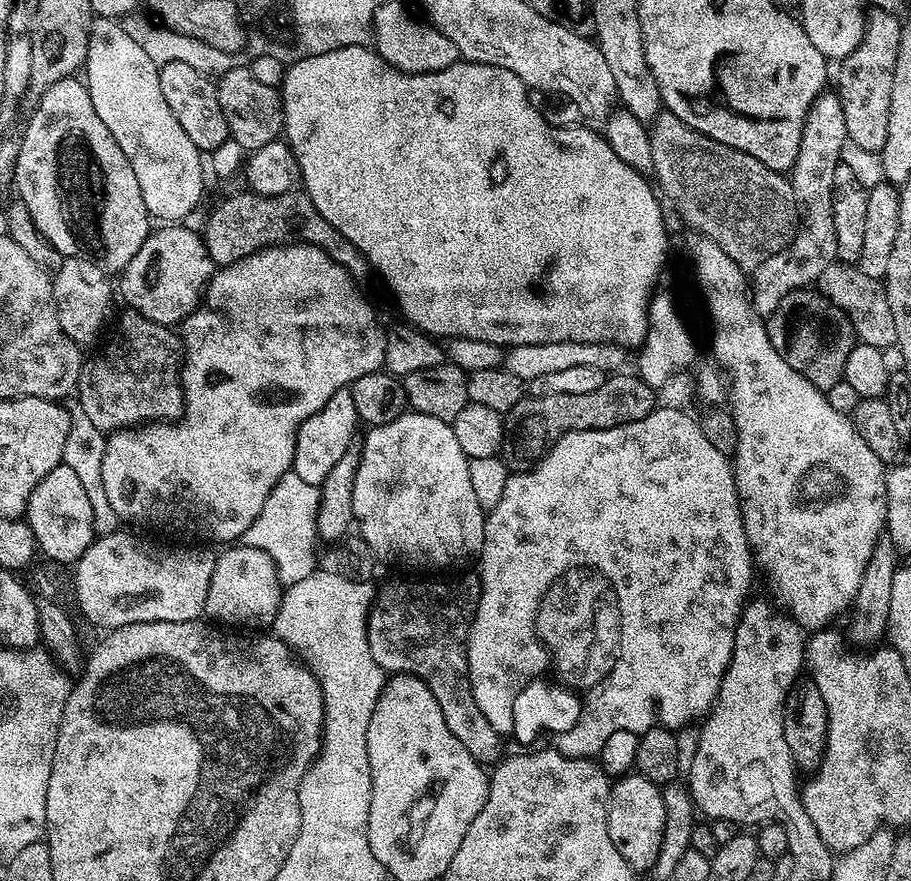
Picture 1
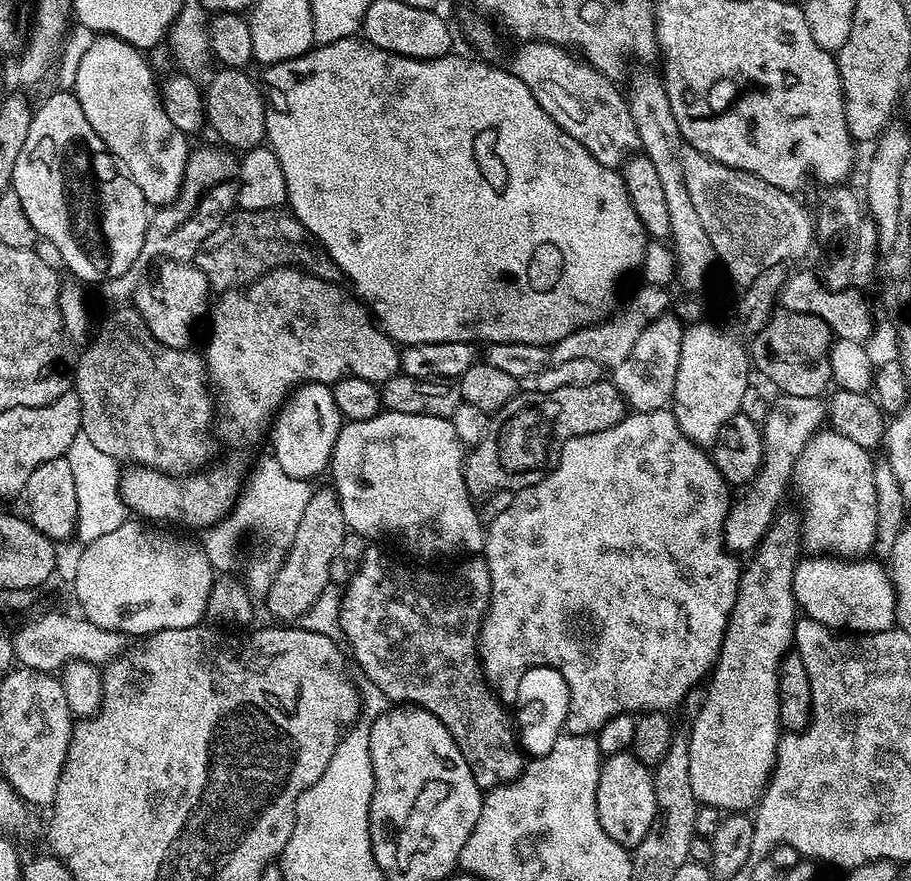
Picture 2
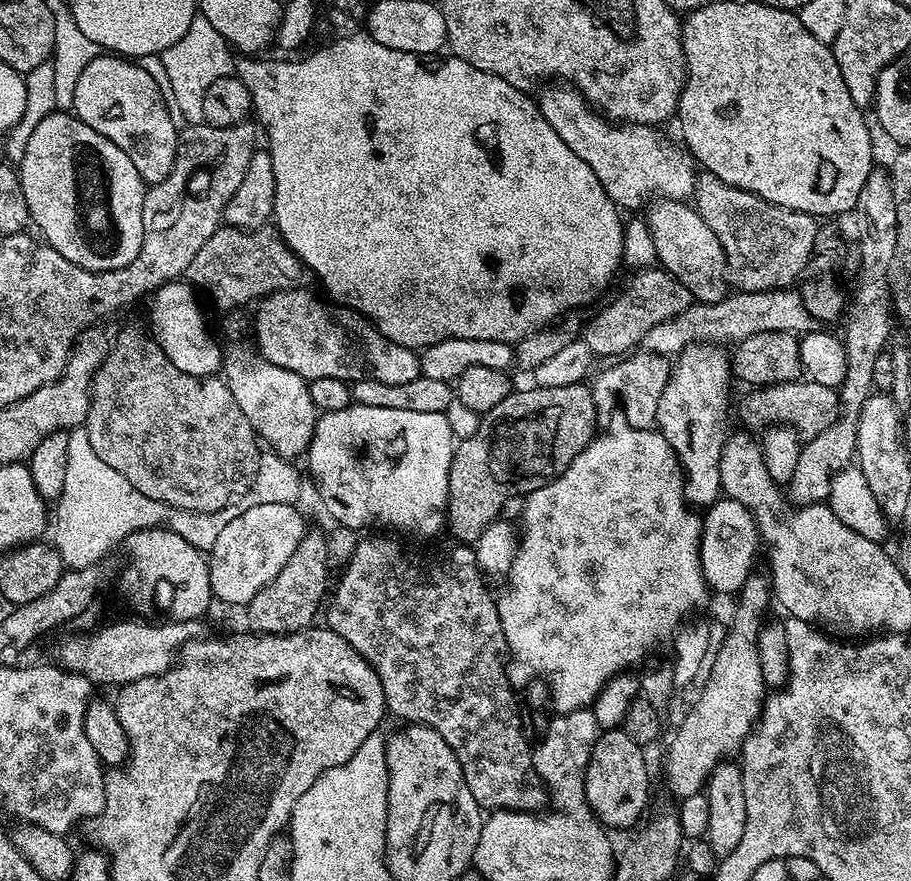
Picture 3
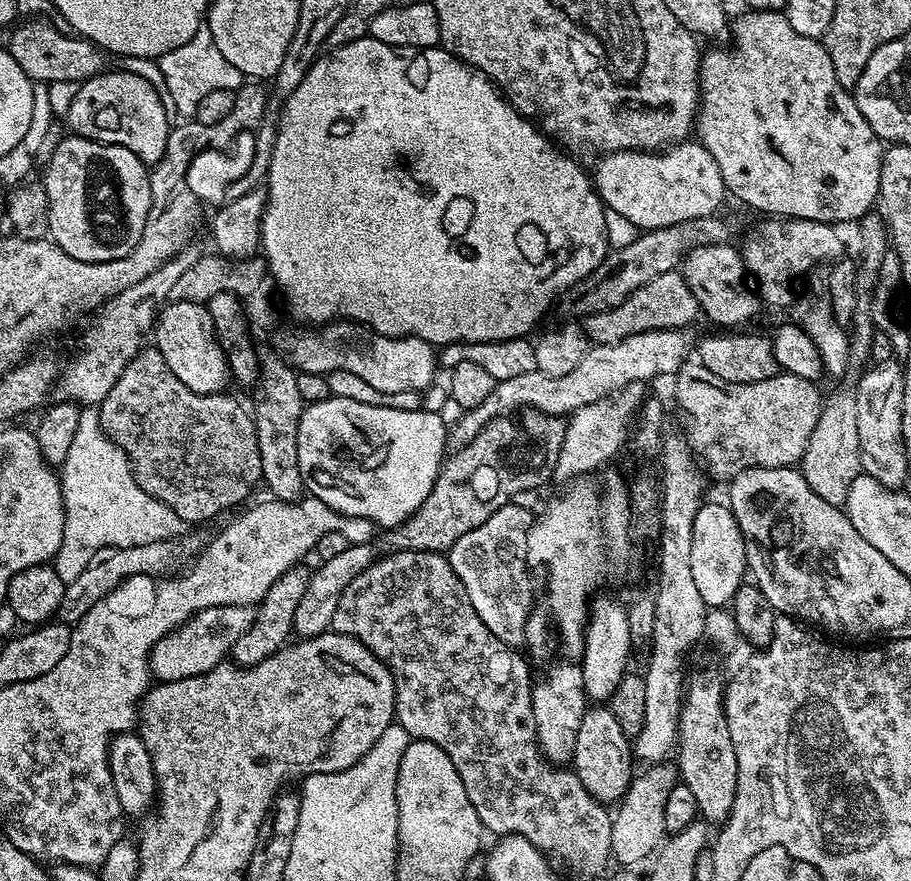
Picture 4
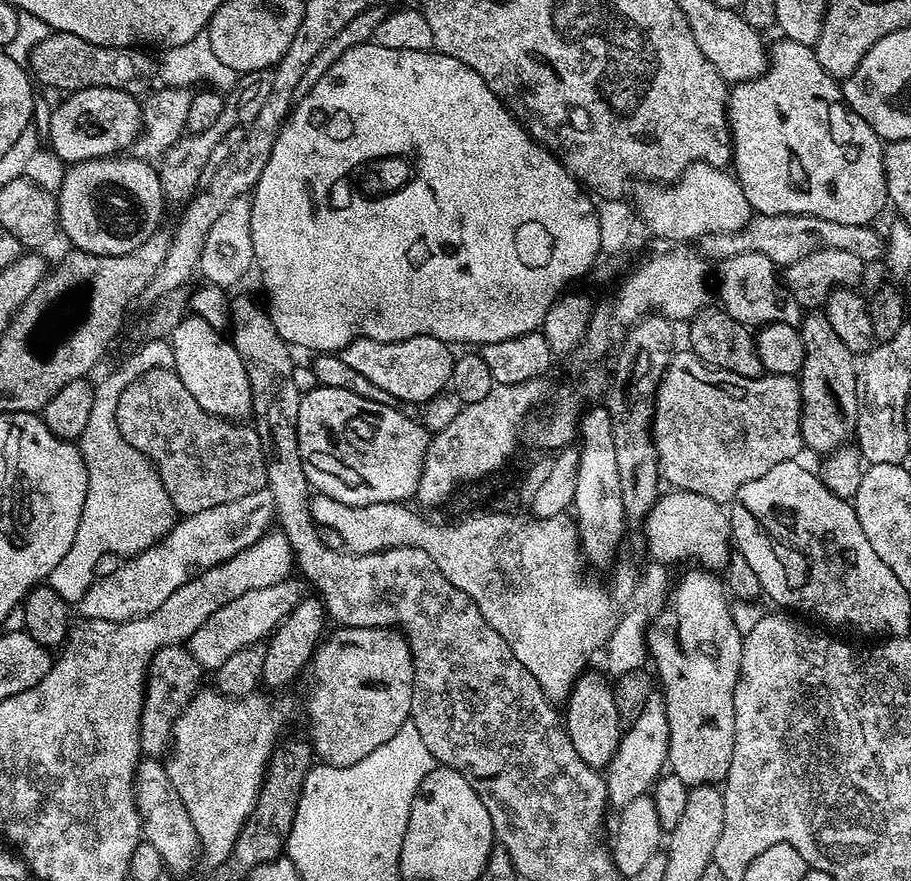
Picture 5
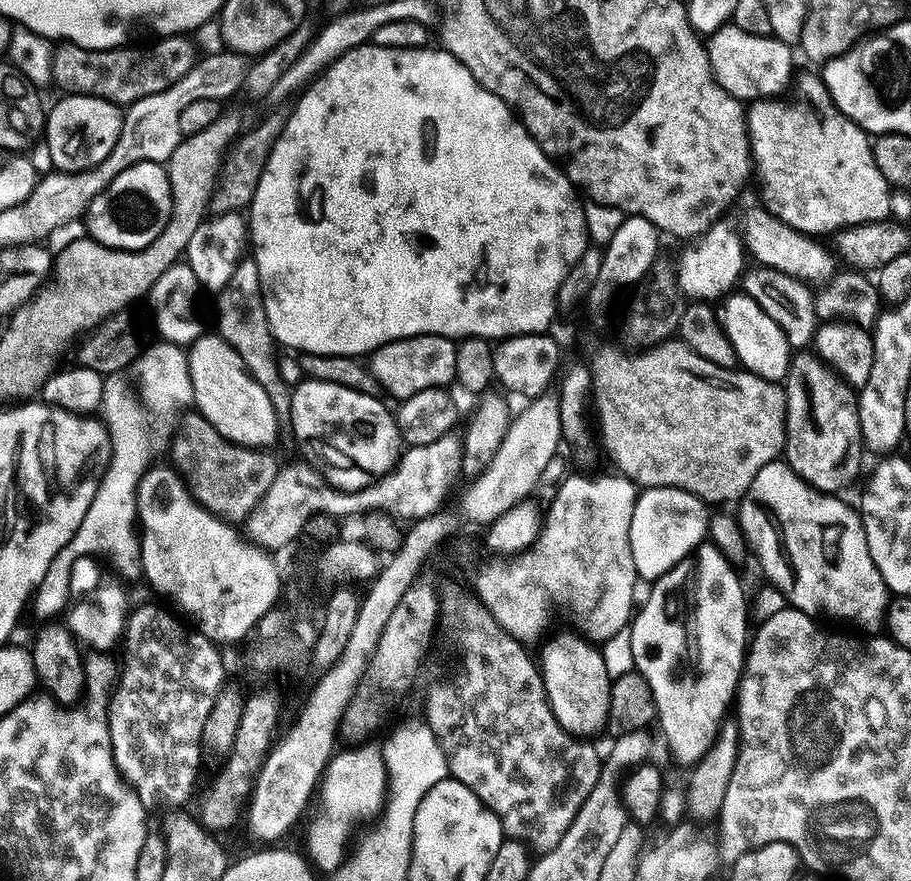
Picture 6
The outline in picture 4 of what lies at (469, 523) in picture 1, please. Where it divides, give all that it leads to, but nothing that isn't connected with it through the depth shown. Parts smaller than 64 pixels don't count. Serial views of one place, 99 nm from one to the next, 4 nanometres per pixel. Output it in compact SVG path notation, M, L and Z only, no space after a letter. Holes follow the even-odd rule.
M329 395L325 400L319 400L307 405L301 414L298 422L298 468L301 471L303 487L311 495L316 496L322 502L326 502L326 506L338 510L343 516L366 518L371 524L379 526L381 529L396 528L404 520L412 517L422 504L426 502L426 498L438 478L440 468L444 465L446 459L444 444L446 448L449 440L449 425L447 423L444 425L443 418L436 412L427 412L427 410L394 410L386 406L366 406L366 402L354 402L351 398L338 398L337 396Z

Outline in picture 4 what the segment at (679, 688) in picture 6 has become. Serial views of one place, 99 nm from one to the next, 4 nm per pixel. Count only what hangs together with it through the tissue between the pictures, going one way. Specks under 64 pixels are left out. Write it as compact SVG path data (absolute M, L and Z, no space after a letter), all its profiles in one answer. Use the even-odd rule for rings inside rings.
M702 670L687 679L679 716L676 768L681 781L694 794L697 811L705 823L718 826L732 812L737 793L738 764L724 712L724 680L712 670Z

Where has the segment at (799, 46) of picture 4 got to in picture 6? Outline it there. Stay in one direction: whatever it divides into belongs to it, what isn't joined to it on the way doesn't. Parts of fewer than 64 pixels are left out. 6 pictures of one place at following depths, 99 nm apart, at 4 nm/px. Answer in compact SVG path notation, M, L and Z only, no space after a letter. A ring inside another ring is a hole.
M808 72L800 80L804 104L785 98L759 99L747 109L748 141L752 144L752 163L755 175L760 175L764 187L763 207L774 213L782 223L813 238L823 232L835 234L855 224L869 224L890 216L890 185L878 170L872 153L869 133L857 126L830 98L828 87L819 75Z

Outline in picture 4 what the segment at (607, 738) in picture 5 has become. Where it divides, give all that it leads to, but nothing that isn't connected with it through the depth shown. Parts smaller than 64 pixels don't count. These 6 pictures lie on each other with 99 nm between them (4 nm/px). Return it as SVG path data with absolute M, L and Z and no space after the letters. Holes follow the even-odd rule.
M589 707L582 718L582 726L578 728L576 753L572 755L570 764L582 786L586 786L601 804L612 806L624 799L634 775L634 744L626 734L622 734L622 726L618 726L618 718L614 718L611 707Z

